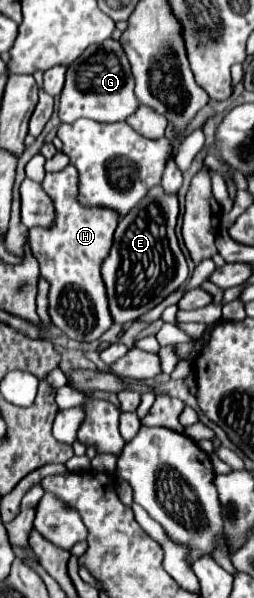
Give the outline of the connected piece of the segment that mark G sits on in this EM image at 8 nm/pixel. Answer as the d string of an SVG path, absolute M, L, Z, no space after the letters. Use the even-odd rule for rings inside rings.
M107 38L101 44L93 44L67 68L67 80L61 92L59 118L61 122L75 122L79 118L89 118L101 124L109 122L125 122L137 106L141 106L135 98L135 78L127 60L127 54L119 40Z

